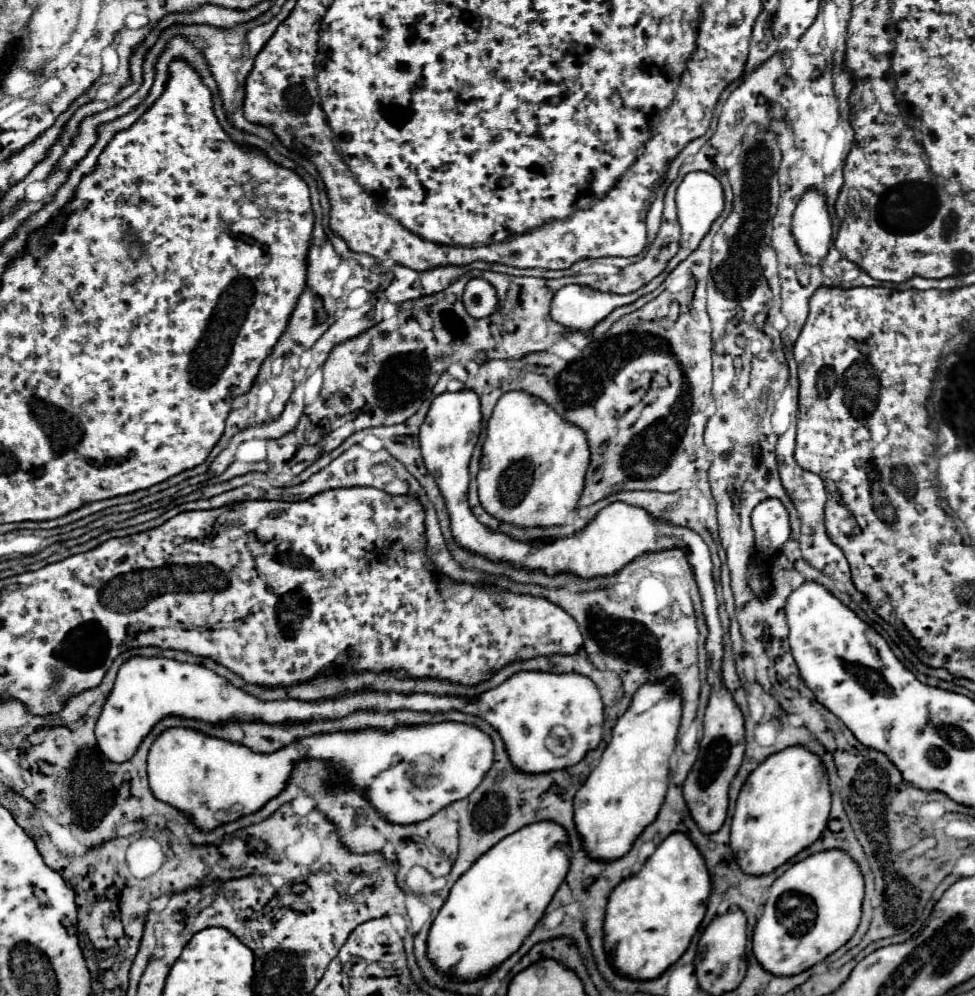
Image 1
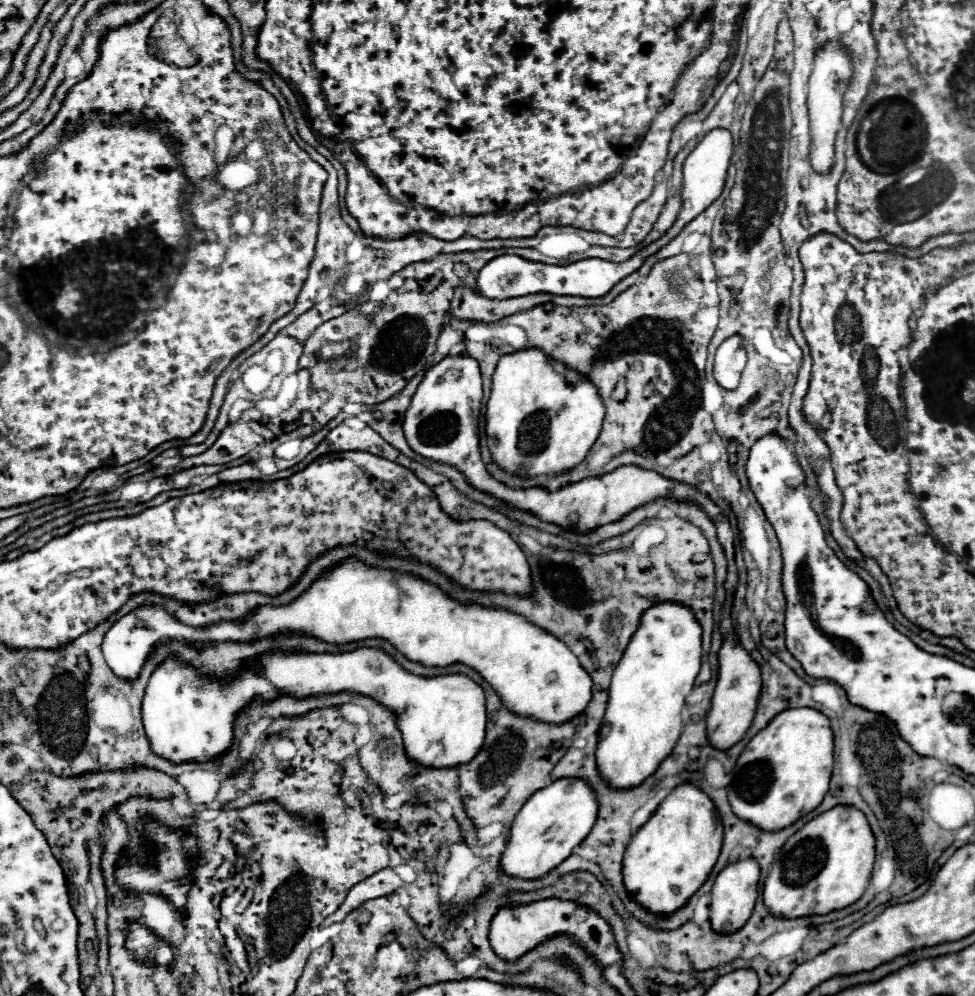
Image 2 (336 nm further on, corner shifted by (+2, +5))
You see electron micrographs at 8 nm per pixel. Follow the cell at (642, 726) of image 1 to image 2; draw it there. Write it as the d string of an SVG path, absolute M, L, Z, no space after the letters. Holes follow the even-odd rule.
M661 602L643 612L639 630L633 634L627 650L623 652L623 658L613 672L607 712L599 730L597 768L611 788L637 788L651 774L655 774L655 768L659 768L659 764L671 754L671 748L675 748L681 734L681 712L685 698L693 690L695 678L699 674L699 664L701 626L689 608L675 602Z

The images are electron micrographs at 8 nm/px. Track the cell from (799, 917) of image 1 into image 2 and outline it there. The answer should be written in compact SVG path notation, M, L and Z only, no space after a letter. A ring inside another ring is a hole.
M835 806L809 820L783 846L779 860L765 882L763 902L769 912L783 918L829 914L857 902L871 878L875 862L875 836L867 818L853 806Z

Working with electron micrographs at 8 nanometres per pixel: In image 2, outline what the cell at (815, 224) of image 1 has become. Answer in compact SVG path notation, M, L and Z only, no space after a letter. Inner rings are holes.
M827 44L817 52L813 74L809 78L809 94L807 94L809 132L811 132L809 160L811 160L811 168L817 174L831 172L831 168L835 164L835 138L837 138L837 132L841 128L843 96L847 92L851 74L853 74L853 68L851 68L849 56L839 44Z

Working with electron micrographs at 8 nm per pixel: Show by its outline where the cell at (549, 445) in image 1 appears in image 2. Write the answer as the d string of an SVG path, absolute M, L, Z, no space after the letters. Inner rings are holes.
M519 350L507 354L499 360L493 374L493 388L487 402L487 446L493 462L519 478L535 478L535 476L557 476L563 474L577 464L581 464L597 442L605 408L595 390L595 386L579 376L575 370L563 366L557 360L547 358L541 350Z

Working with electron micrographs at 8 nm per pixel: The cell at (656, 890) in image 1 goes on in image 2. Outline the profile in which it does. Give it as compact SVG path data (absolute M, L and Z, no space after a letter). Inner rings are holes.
M693 784L677 786L627 846L623 858L627 892L655 916L675 914L711 874L719 858L721 840L723 826L713 802Z

